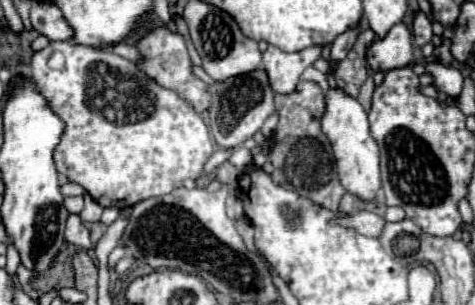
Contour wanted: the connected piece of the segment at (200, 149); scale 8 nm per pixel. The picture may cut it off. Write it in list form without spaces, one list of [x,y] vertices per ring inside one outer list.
[[[50,42],[44,50],[34,52],[30,78],[50,100],[54,112],[66,120],[66,136],[62,136],[62,144],[58,144],[58,152],[54,152],[58,172],[70,182],[80,184],[100,206],[130,208],[140,200],[164,196],[182,186],[186,178],[196,180],[204,162],[214,152],[202,116],[198,116],[174,90],[154,84],[136,62],[108,50],[72,42]]]

